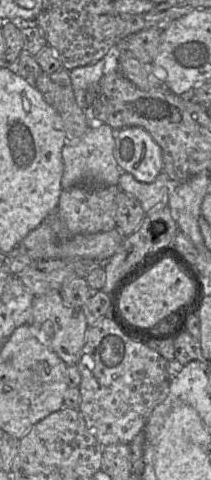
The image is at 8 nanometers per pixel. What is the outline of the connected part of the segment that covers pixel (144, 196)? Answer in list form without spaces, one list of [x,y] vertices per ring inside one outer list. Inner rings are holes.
[[[164,171],[152,183],[139,182],[130,173],[122,172],[118,187],[120,190],[134,196],[147,214],[157,207],[168,206],[172,181]]]

